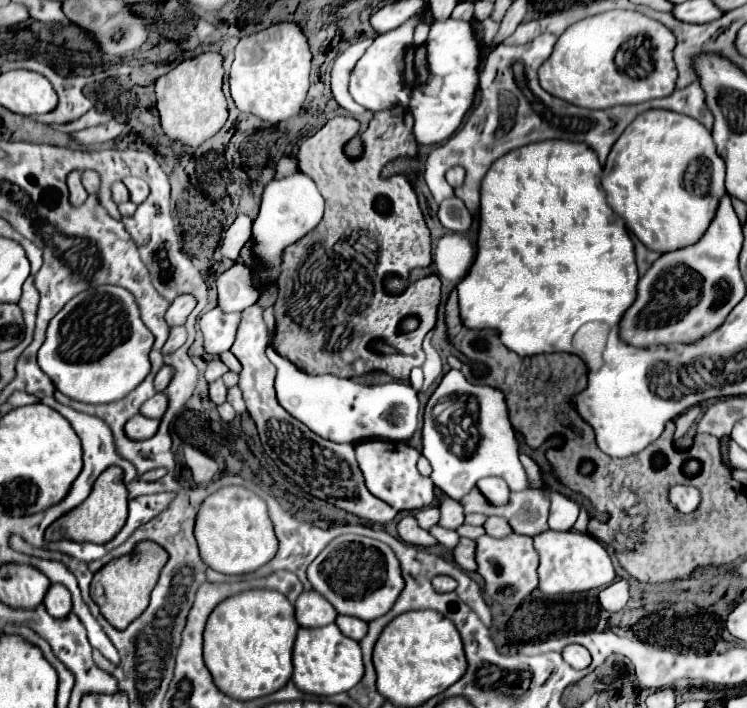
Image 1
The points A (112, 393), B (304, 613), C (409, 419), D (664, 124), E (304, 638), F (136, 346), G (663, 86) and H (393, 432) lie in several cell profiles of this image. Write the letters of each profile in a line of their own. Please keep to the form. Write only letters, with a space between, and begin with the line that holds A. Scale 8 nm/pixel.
A F
B
C H
D
E
G

